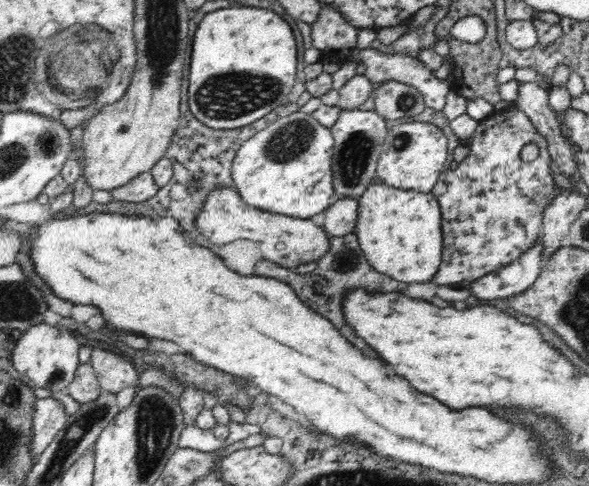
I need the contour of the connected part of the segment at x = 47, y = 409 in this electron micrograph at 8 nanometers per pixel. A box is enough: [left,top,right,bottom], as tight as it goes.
[31,397,66,457]

